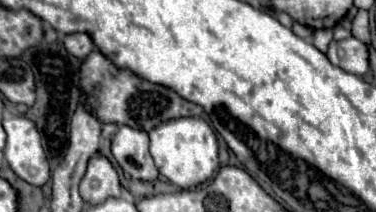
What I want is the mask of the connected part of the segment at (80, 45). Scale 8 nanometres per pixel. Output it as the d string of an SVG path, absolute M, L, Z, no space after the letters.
M77 32L77 34L65 34L63 36L63 44L67 48L67 52L75 58L87 58L89 52L95 48L93 40L89 38L89 34L85 32Z

